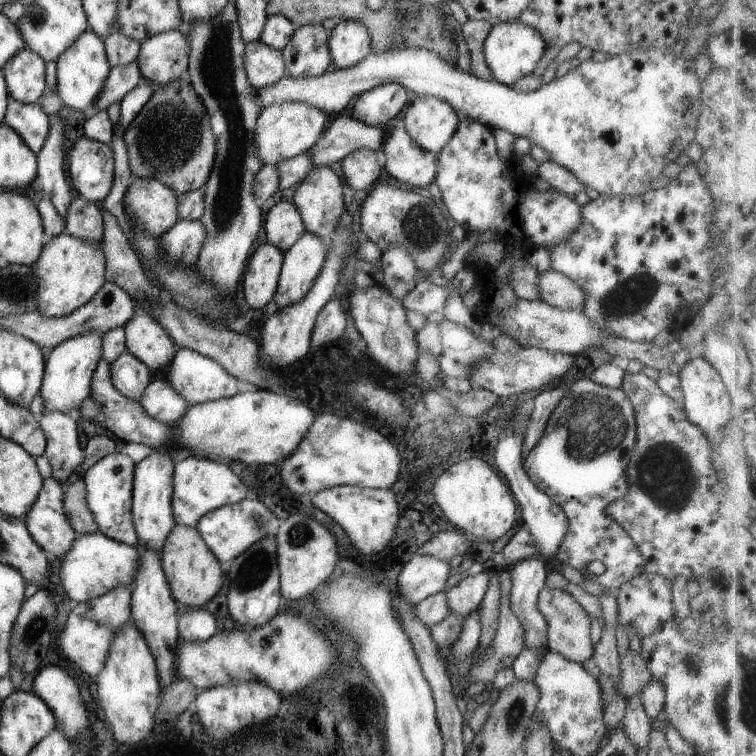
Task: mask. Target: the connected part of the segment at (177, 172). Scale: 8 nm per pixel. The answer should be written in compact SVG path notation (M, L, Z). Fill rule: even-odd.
M186 77L155 90L127 130L122 132L133 177L157 180L175 194L204 186L215 156L209 115Z

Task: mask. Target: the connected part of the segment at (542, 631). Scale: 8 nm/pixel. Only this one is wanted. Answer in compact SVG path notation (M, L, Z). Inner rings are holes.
M524 558L509 567L510 570L510 591L508 592L508 606L511 612L518 619L520 627L524 630L524 647L532 651L540 651L539 660L544 660L547 650L547 623L543 615L538 611L538 594L545 586L545 566L543 561L537 558Z

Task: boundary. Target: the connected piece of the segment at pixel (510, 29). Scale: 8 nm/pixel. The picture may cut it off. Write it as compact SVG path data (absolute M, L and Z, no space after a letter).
M515 19L511 22L497 23L489 29L482 44L482 53L493 80L511 87L519 77L532 74L546 47L545 41L532 26Z

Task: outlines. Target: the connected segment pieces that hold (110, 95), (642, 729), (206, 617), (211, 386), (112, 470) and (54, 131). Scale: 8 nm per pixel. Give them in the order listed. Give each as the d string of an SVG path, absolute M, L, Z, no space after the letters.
M135 61L126 65L117 65L109 69L101 90L93 103L93 112L106 109L110 104L118 103L135 85L142 81Z
M640 694L632 696L625 702L627 706L621 719L623 734L631 744L645 749L652 726L640 701Z
M208 608L184 612L176 620L178 636L186 643L203 642L215 634L215 616Z
M177 348L174 357L165 370L164 381L172 387L187 404L226 399L237 393L237 379L222 366L206 356L189 349Z
M113 452L85 470L82 479L85 485L86 503L99 532L107 538L138 548L130 513L133 469L134 464L130 457Z
M58 113L49 116L49 124L48 135L36 154L36 180L41 182L44 196L51 201L57 214L64 220L73 196L62 150L62 136L65 128L61 124Z

